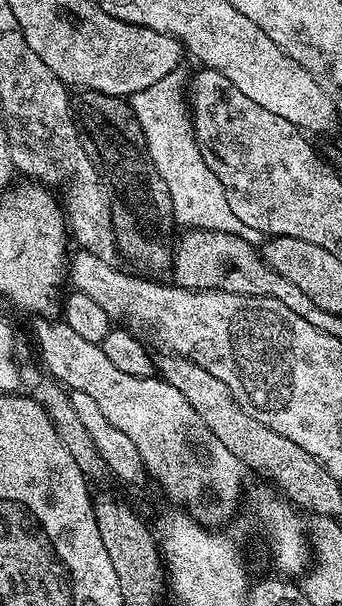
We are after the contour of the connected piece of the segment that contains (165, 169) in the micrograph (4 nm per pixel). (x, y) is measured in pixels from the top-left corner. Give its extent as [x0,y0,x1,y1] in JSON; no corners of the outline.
[131,73,257,241]

